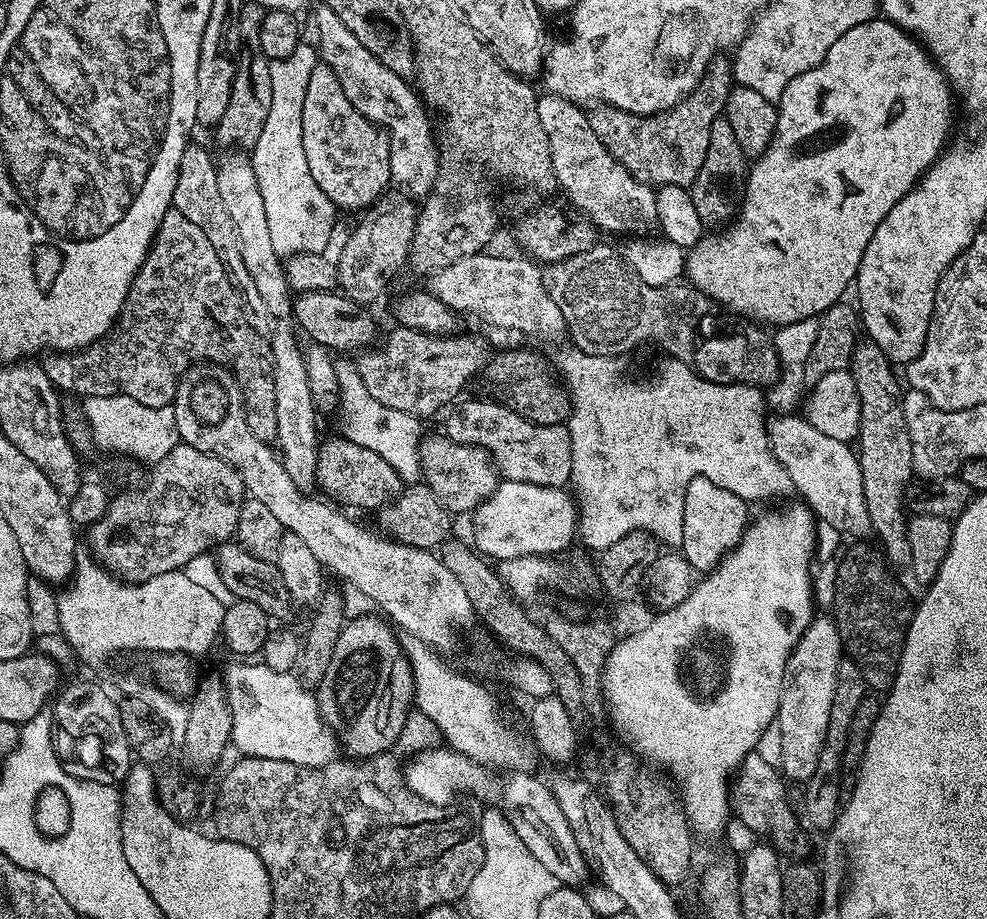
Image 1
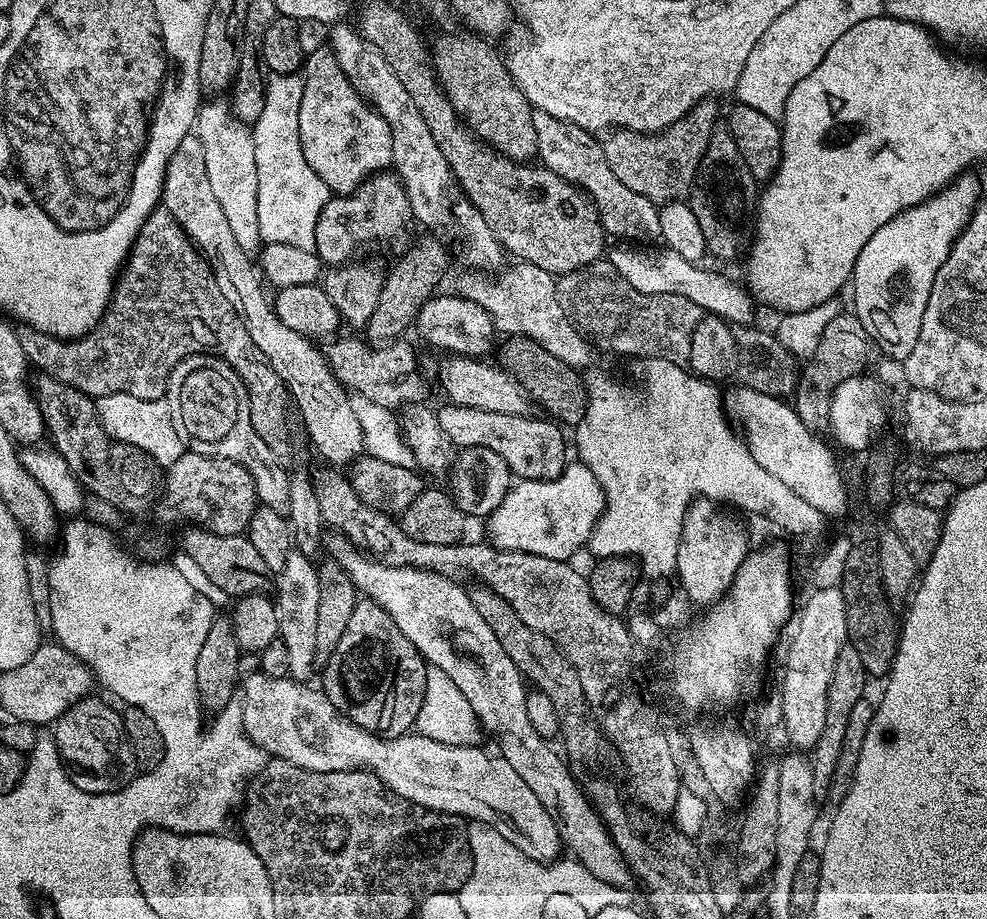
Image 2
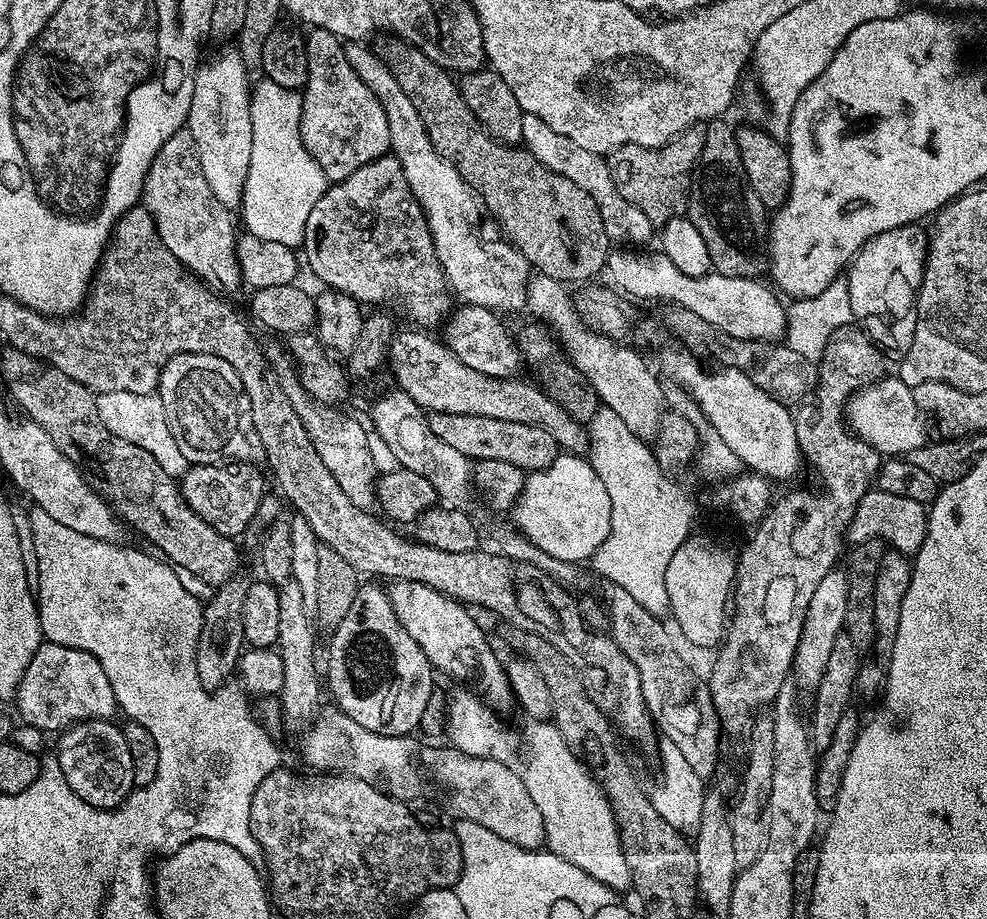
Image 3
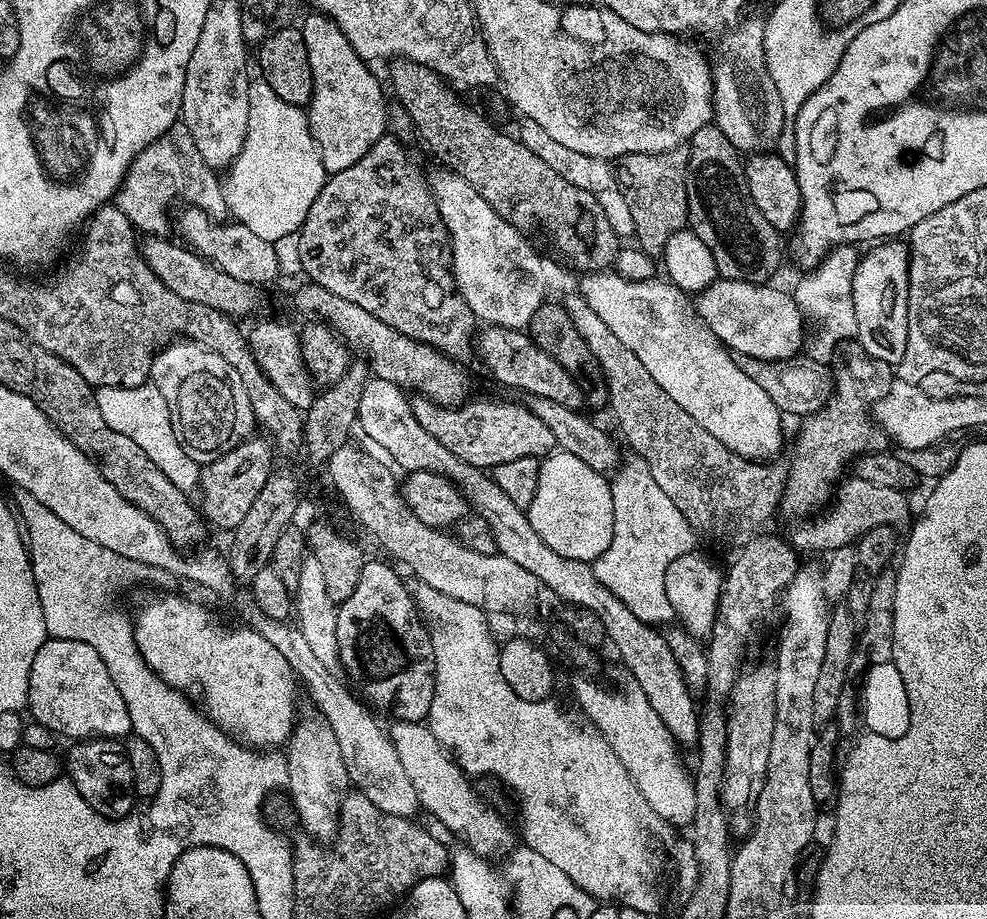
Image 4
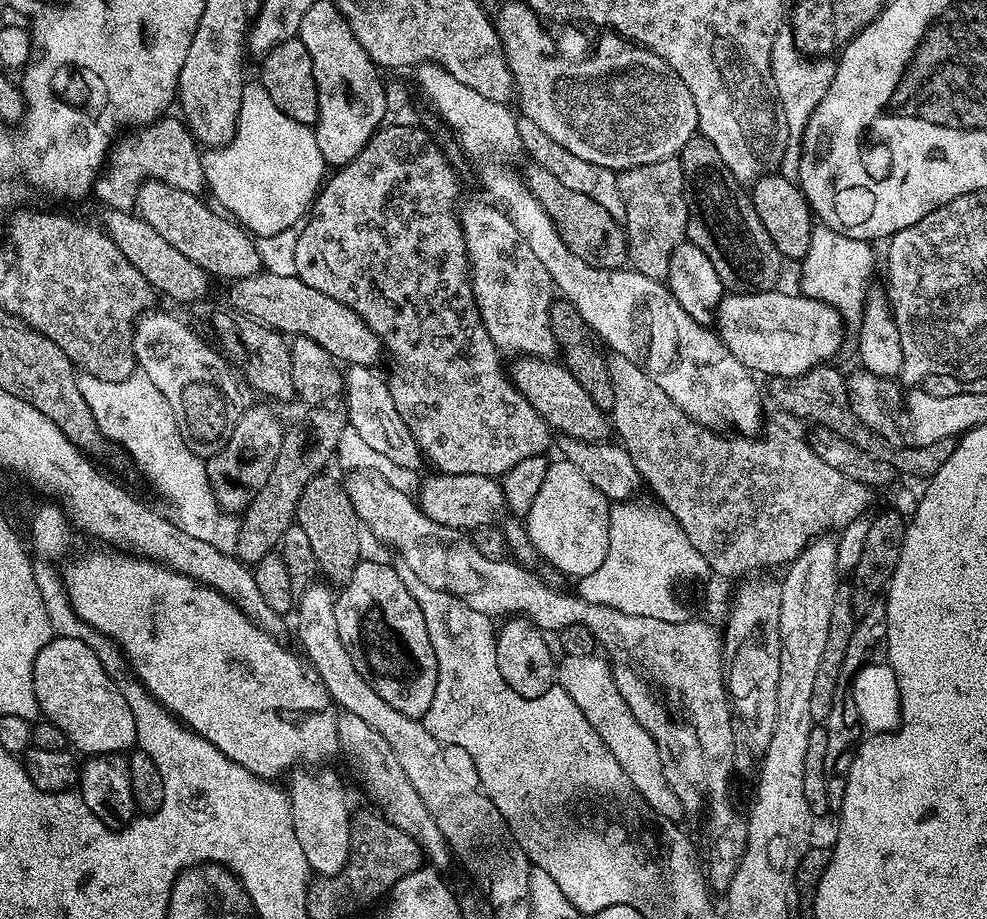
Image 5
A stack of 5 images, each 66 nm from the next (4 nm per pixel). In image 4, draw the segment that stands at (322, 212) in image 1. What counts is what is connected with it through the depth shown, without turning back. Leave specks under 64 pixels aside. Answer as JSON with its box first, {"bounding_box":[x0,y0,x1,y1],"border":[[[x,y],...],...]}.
{"bounding_box":[222,80,326,242],"border":[[[264,80],[249,83],[250,118],[246,142],[222,180],[231,219],[247,226],[269,242],[295,237],[322,190],[326,173],[318,146],[308,129],[308,113],[290,102],[282,102]]]}

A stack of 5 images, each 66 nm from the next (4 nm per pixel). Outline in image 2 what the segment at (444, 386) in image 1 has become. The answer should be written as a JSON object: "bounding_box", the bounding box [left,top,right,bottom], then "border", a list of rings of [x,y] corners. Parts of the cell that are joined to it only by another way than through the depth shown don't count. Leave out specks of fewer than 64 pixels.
{"bounding_box":[326,339,428,410],"border":[[[407,339],[394,340],[383,346],[373,346],[360,340],[344,340],[326,352],[333,372],[349,393],[355,394],[361,401],[377,403],[391,410],[400,410],[425,399],[428,388],[416,373],[416,352],[407,344]]]}

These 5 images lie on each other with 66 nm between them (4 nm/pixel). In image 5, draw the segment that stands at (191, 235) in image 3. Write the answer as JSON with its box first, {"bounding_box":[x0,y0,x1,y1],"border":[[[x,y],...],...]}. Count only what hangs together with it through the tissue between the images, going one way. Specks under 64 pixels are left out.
{"bounding_box":[94,118,207,212],"border":[[[161,118],[155,124],[143,127],[136,135],[125,135],[113,147],[106,167],[94,185],[94,196],[97,196],[104,206],[123,212],[129,211],[135,205],[136,193],[144,185],[145,180],[161,180],[172,188],[196,195],[201,195],[205,191],[207,184],[203,155],[195,136],[183,119],[168,119]]]}

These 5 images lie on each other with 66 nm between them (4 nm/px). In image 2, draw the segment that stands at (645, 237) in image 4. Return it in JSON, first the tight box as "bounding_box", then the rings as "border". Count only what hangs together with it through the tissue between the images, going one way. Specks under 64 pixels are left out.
{"bounding_box":[602,98,718,206],"border":[[[709,98],[694,105],[683,118],[663,132],[613,131],[607,137],[609,140],[603,141],[602,147],[606,162],[610,162],[610,170],[614,170],[614,178],[657,206],[684,200],[696,183],[696,171],[706,154],[706,146],[710,146],[710,134],[714,134],[718,126],[714,101]]]}

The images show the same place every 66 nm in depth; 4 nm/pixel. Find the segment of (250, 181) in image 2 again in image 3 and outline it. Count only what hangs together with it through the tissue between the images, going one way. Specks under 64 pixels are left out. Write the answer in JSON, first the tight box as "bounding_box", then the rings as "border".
{"bounding_box":[186,47,250,210],"border":[[[235,47],[218,53],[213,60],[207,60],[196,69],[194,98],[190,98],[190,114],[186,126],[198,148],[198,157],[203,173],[206,174],[207,184],[214,190],[218,201],[231,210],[236,210],[240,208],[240,200],[244,197],[246,174],[250,166],[250,72],[244,67]]]}

